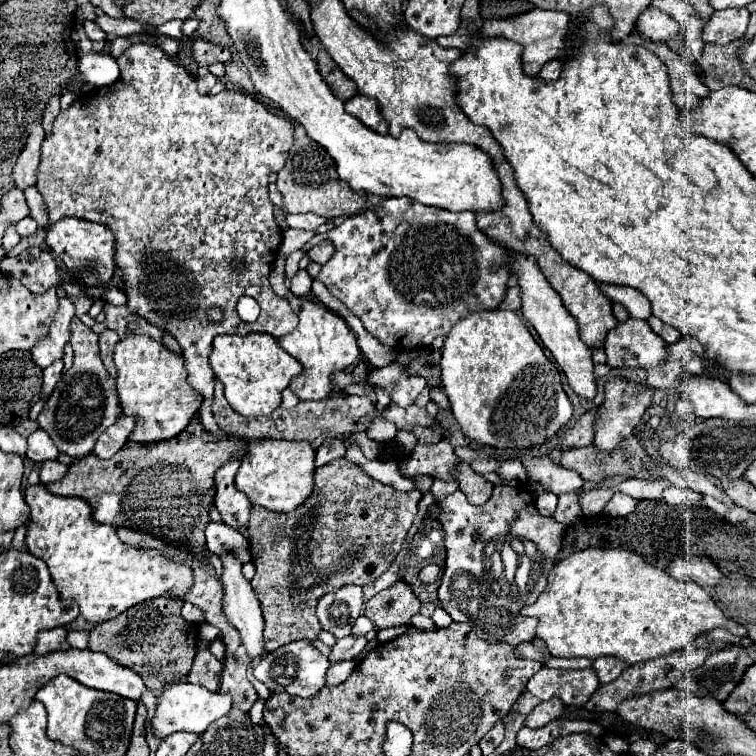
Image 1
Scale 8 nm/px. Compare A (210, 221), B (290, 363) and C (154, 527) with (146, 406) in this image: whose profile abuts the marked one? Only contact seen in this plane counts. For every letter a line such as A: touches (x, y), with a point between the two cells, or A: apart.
A: touches (190, 383)
B: apart
C: touches (162, 439)

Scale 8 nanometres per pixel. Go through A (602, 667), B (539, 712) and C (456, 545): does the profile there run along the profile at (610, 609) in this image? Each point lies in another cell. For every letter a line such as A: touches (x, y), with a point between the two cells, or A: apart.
A: touches (613, 656)
B: apart
C: touches (535, 600)

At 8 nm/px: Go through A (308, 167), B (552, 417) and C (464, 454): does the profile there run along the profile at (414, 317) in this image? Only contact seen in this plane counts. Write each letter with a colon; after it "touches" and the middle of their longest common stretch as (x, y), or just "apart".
A: touches (357, 212)
B: touches (468, 315)
C: apart

